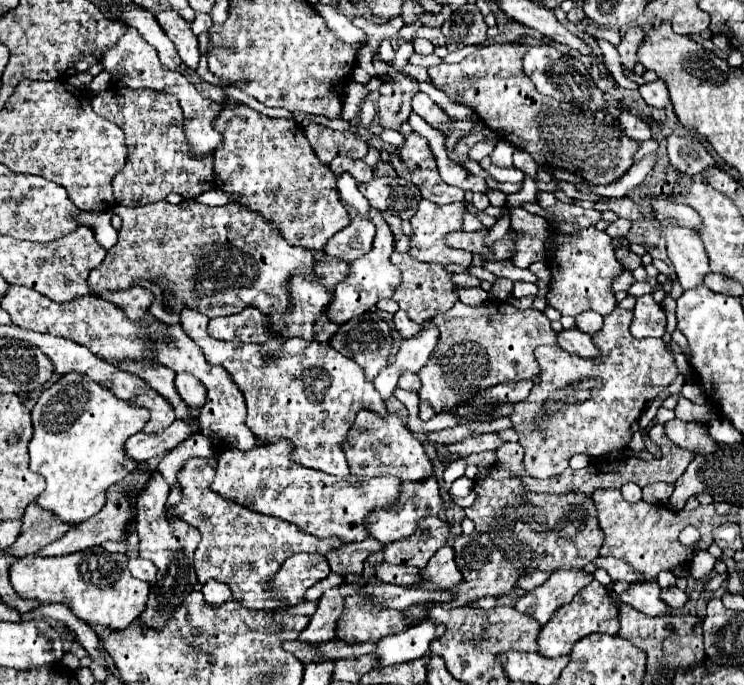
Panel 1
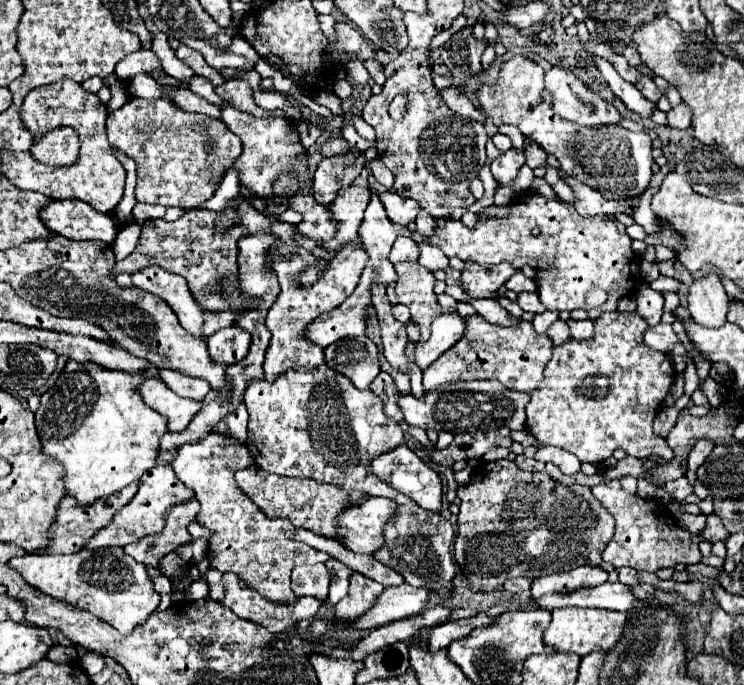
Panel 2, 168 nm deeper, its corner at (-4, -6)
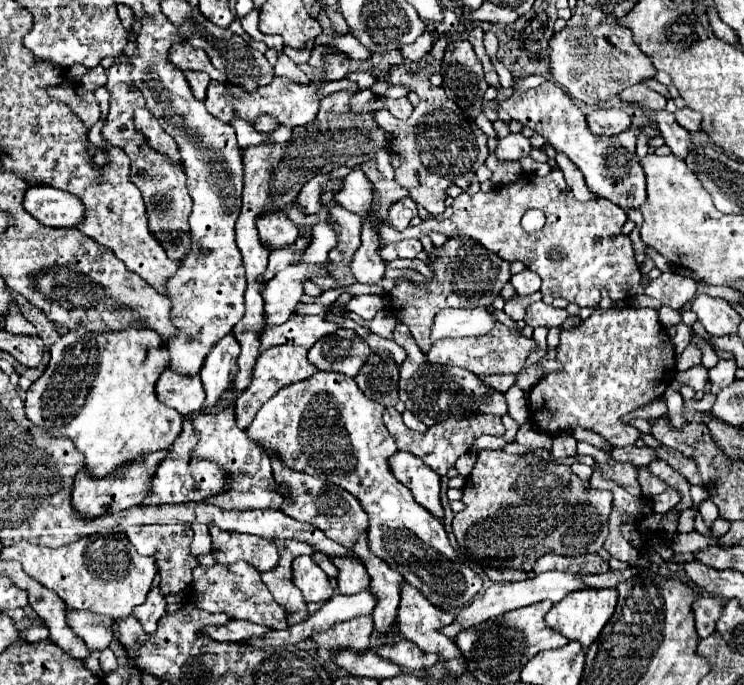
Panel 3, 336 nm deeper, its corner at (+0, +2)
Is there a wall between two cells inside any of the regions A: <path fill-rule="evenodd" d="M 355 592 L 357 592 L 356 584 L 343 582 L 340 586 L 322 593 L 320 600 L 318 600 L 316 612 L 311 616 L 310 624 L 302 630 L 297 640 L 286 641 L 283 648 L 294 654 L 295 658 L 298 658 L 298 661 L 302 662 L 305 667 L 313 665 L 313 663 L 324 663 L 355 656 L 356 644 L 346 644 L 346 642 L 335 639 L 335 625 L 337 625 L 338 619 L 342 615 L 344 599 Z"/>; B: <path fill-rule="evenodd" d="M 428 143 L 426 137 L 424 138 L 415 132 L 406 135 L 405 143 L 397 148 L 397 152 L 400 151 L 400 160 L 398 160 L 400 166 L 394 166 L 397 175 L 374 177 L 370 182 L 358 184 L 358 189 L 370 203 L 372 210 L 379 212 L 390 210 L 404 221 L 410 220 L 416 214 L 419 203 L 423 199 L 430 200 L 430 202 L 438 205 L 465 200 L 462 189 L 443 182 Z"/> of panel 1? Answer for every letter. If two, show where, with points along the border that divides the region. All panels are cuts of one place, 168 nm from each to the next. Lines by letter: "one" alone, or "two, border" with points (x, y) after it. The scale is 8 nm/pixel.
A: two, border (334, 639), (328, 639), (320, 643), (306, 643), (297, 640)
B: two, border (396, 175), (411, 181), (419, 190), (422, 199)

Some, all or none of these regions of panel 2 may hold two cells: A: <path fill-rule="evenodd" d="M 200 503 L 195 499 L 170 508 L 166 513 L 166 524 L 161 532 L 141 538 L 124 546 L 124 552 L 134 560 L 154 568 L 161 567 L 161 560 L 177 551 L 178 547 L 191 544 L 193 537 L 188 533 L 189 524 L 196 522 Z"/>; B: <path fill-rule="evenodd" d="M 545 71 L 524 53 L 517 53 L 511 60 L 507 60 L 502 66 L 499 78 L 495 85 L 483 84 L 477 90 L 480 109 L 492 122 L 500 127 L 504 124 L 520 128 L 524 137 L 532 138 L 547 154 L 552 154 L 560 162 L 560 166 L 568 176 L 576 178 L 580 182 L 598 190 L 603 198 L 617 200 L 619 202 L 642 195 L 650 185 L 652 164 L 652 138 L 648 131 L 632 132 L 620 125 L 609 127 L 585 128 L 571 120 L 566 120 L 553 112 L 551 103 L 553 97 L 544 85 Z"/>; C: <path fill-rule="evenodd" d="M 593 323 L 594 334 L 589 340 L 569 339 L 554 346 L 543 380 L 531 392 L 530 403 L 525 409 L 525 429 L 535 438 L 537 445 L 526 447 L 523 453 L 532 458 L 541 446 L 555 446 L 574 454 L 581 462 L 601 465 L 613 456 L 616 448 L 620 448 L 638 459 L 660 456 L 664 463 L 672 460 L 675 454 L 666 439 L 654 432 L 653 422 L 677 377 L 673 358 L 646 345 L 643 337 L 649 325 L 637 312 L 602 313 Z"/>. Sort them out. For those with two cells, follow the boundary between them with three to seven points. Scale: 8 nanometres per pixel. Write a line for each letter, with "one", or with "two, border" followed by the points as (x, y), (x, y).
A: one
B: one
C: one

